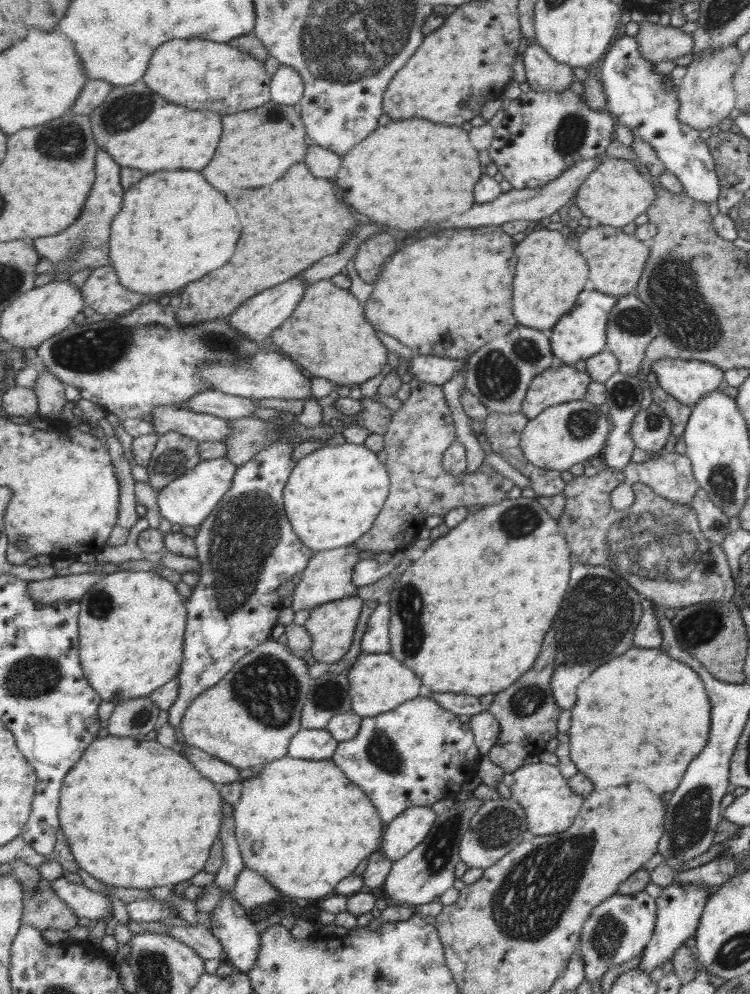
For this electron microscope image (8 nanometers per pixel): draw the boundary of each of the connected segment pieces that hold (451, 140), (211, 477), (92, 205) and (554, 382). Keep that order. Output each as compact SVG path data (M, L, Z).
M420 117L396 124L389 122L373 130L365 140L341 158L341 168L335 176L338 178L336 194L374 222L388 224L398 230L428 228L450 214L464 214L472 208L472 188L483 174L478 156L479 152L472 148L468 134L462 128L438 126Z
M228 457L200 461L192 470L188 470L184 476L170 482L157 494L160 514L171 524L200 526L216 508L216 504L222 500L222 496L230 490L236 468L238 465L232 463Z
M104 147L96 152L96 184L92 186L84 212L80 214L76 224L58 236L38 238L32 244L42 258L37 267L37 275L55 271L57 277L65 277L80 270L93 271L100 266L110 265L108 248L110 224L122 206L122 194L124 194L124 188L120 182L121 171L120 164L116 163Z
M559 362L534 377L521 410L532 420L550 406L582 399L592 381L586 369L577 370L574 365Z

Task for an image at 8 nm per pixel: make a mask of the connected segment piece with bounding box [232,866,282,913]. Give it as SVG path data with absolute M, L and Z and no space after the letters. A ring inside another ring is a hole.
M246 866L238 875L236 887L232 895L236 897L236 901L249 913L257 910L258 906L272 902L276 900L278 896L282 895L280 891L268 882L266 878L263 878L260 873Z

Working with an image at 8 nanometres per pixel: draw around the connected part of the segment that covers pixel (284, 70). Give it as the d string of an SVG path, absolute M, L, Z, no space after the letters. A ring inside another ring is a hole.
M279 65L271 75L270 98L278 104L294 105L300 102L304 92L304 81L296 69Z

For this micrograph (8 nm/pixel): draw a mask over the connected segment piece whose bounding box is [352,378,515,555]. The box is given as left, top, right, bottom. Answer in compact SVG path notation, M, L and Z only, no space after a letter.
M413 378L410 382L410 398L403 402L401 408L393 411L393 418L388 425L387 431L383 434L384 450L387 458L384 466L390 477L390 488L386 502L382 510L376 516L371 530L360 536L352 545L358 551L368 550L374 553L393 554L396 550L408 549L408 546L415 538L415 534L424 526L428 516L444 517L456 507L469 507L476 504L493 505L506 498L506 493L515 485L510 479L504 478L502 474L494 472L494 468L484 461L480 470L470 472L465 471L458 476L452 476L444 470L442 466L443 452L453 444L456 433L453 418L450 416L450 408L445 401L442 387L437 384L430 384L418 378Z

